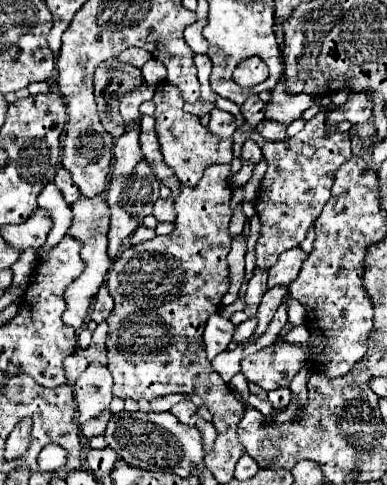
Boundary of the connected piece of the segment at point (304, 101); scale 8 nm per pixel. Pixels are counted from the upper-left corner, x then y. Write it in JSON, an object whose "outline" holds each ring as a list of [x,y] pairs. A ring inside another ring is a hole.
{"outline":[[[281,75],[279,83],[271,91],[271,101],[267,103],[267,115],[265,121],[279,121],[279,123],[291,123],[293,119],[299,119],[305,109],[311,105],[329,105],[331,97],[319,97],[311,99],[309,95],[287,95],[287,85],[285,85],[285,75]]]}

